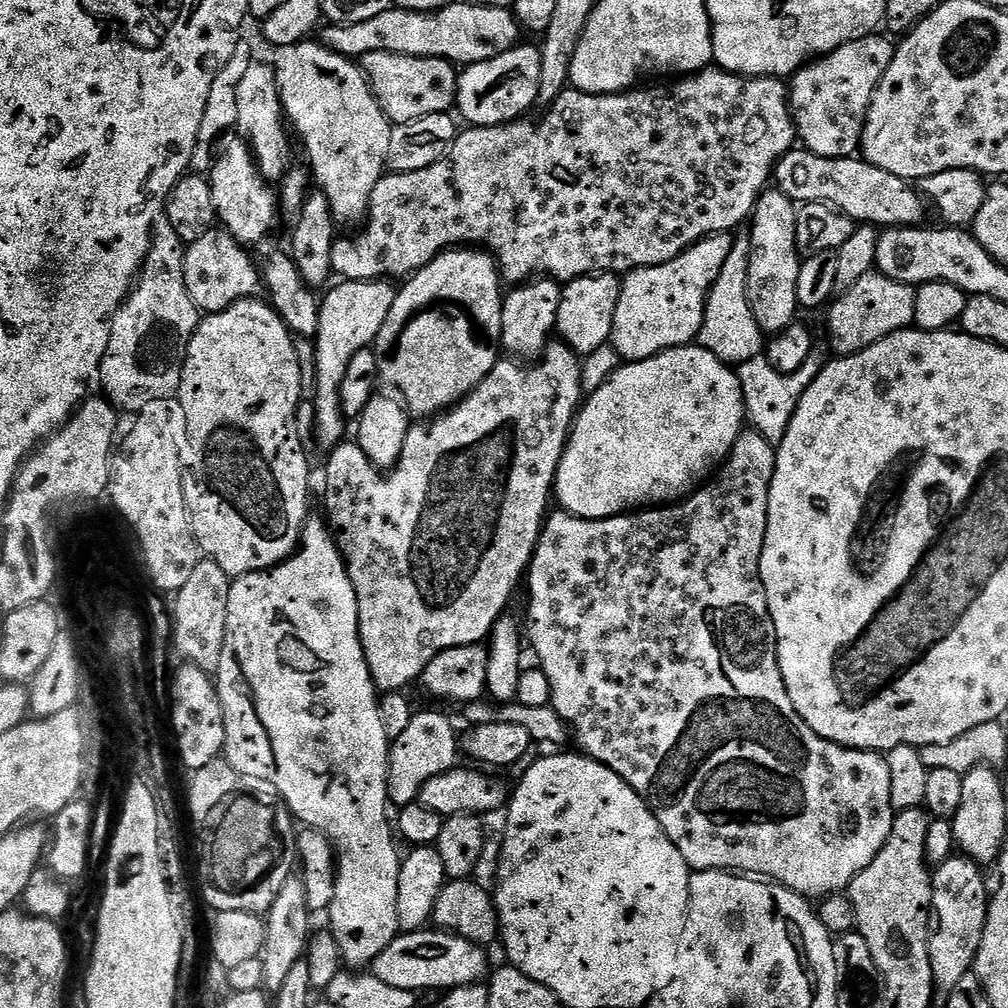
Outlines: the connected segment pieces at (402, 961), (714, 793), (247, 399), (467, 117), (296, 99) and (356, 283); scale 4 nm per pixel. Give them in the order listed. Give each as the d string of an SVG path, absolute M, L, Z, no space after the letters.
M428 931L397 934L394 942L386 946L386 950L382 950L382 954L378 954L374 961L374 975L387 986L415 994L420 994L423 988L451 990L468 984L480 984L489 975L488 956L484 953L487 951L481 945L473 944L455 932Z
M745 430L745 431L743 431L743 432L741 432L741 433L740 433L740 437L739 437L739 438L738 438L738 442L734 442L734 446L733 446L733 447L732 447L732 449L731 449L731 450L730 450L730 454L729 454L729 455L728 455L728 458L727 458L727 460L725 460L725 461L724 461L724 463L723 463L723 464L721 464L721 465L720 465L720 467L719 467L719 469L718 469L718 471L717 471L717 472L716 472L716 473L715 473L715 476L714 476L714 479L713 479L713 480L712 480L712 481L711 481L711 482L708 482L708 483L705 483L705 484L704 484L704 485L703 485L703 486L701 486L701 487L699 487L699 488L697 488L697 489L696 489L696 491L695 491L695 492L693 492L693 493L692 493L692 495L691 495L691 496L689 496L689 497L687 497L687 499L685 499L685 500L684 500L684 501L683 501L683 502L677 502L677 503L675 503L675 504L673 504L673 505L671 505L671 506L652 506L652 507L649 507L649 508L648 508L648 509L647 509L647 510L636 510L636 511L633 511L633 512L632 512L632 513L631 513L631 514L625 514L625 515L623 515L623 516L612 516L612 517L611 517L611 518L609 518L609 520L587 520L587 519L586 519L586 518L582 518L582 517L581 517L581 516L575 516L575 515L574 515L574 514L570 514L570 513L569 513L569 512L566 512L566 511L563 511L563 510L556 510L556 513L554 513L554 512L555 512L555 511L553 511L553 512L552 512L552 513L551 513L551 515L549 515L549 516L548 516L548 517L547 517L547 519L545 519L545 521L544 521L544 526L543 526L543 528L541 528L541 529L540 529L540 540L539 540L539 542L538 542L538 543L536 543L536 550L535 550L535 552L533 552L533 553L532 553L532 563L531 563L531 564L529 564L529 565L528 565L528 570L527 570L527 573L526 573L526 588L527 588L527 584L528 584L528 624L527 624L527 620L526 620L526 636L527 636L527 639L528 639L528 636L529 636L529 638L530 638L530 639L532 639L532 648L533 648L533 650L534 650L534 651L536 651L536 656L537 656L537 658L538 658L538 659L540 659L540 661L538 661L538 667L539 667L539 669L540 669L540 670L541 670L541 671L543 671L543 672L544 672L544 674L545 674L545 676L546 676L546 678L548 678L548 679L549 679L549 686L550 686L550 694L551 694L551 696L552 696L552 697L551 697L551 703L550 703L550 707L551 707L551 708L553 708L553 710L554 710L554 711L555 711L555 712L557 712L557 713L558 713L558 714L559 714L559 716L561 716L561 718L563 718L563 719L564 719L564 720L565 720L565 721L566 721L566 722L567 722L567 723L568 723L568 727L569 727L569 729L571 729L571 731L572 731L572 732L573 732L573 733L574 733L574 744L575 744L575 740L576 740L576 744L577 744L577 746L578 746L578 747L580 747L580 748L577 748L577 749L579 749L579 751L580 751L580 752L581 752L581 753L583 753L583 755L586 755L586 756L588 756L588 757L589 757L589 758L591 758L591 760L597 760L597 762L598 762L598 763L599 763L599 764L604 764L604 765L605 765L605 766L606 766L606 767L607 767L607 768L609 768L609 769L610 769L610 770L614 770L614 774L618 774L618 775L619 775L619 776L620 776L620 777L622 777L622 778L623 778L623 779L624 779L624 781L625 781L625 782L627 782L627 784L628 784L628 785L629 785L629 786L631 786L631 788L633 788L633 789L634 789L634 790L635 790L635 792L636 792L636 793L638 793L638 794L639 794L639 795L640 795L640 797L642 797L642 799L644 799L644 800L645 800L645 801L646 801L646 802L647 802L647 804L648 804L648 808L649 808L649 810L651 810L651 811L652 811L652 813L654 813L654 814L655 814L655 816L656 816L656 821L657 821L657 822L658 822L658 823L659 823L659 824L660 824L660 825L661 825L661 826L662 826L662 830L663 830L663 831L664 831L664 832L665 832L665 833L666 833L666 834L667 834L667 835L668 835L668 837L669 837L669 838L670 838L670 842L674 842L674 846L675 846L675 847L676 847L676 849L678 849L678 850L679 850L679 851L680 851L680 853L681 853L681 854L682 854L682 858L683 858L683 859L684 859L684 861L686 861L686 862L687 862L687 864L688 864L688 867L689 867L689 869L692 869L692 870L695 870L695 871L698 871L698 872L735 872L735 873L737 873L737 874L747 874L747 875L749 875L749 876L751 876L751 877L753 877L753 878L763 878L763 879L765 879L765 880L767 880L767 881L769 881L769 882L775 882L775 883L778 883L778 884L780 884L780 885L782 885L782 886L783 886L783 887L784 887L784 888L788 888L788 889L790 889L790 890L791 890L791 891L792 891L792 892L796 892L796 893L798 893L798 895L800 895L800 896L802 896L802 897L805 897L805 898L813 898L813 897L812 897L812 896L816 896L816 897L815 897L815 898L823 898L823 897L825 897L825 896L834 896L834 895L837 895L837 894L840 894L840 893L843 893L843 892L844 892L844 891L845 891L845 889L847 889L847 887L848 887L848 885L849 885L849 884L851 884L851 882L852 882L852 879L854 879L854 878L855 878L855 877L856 877L856 876L857 876L857 875L858 875L858 874L862 874L862 870L866 870L866 866L870 866L870 862L874 862L874 858L878 858L878 850L882 850L882 846L883 846L883 845L884 845L884 844L885 844L885 843L886 843L886 841L887 841L887 840L888 840L888 839L889 839L889 838L890 838L890 830L891 830L891 829L892 829L892 821L893 821L893 819L894 819L894 813L893 813L893 810L892 810L892 803L891 803L891 802L890 802L890 766L889 766L889 765L888 765L888 761L887 761L887 759L885 759L885 757L884 757L884 756L883 756L883 755L881 755L881 753L879 753L879 752L866 752L866 751L864 751L864 749L862 749L862 748L843 748L843 746L841 746L841 744L835 744L835 743L834 743L834 742L830 742L830 741L829 741L829 740L827 740L827 739L826 739L826 738L822 738L822 737L821 737L821 736L819 736L819 735L818 735L818 734L814 734L814 730L810 730L810 726L806 726L806 722L805 722L805 721L804 721L804 720L803 720L803 719L802 719L802 718L801 718L801 717L800 717L800 715L799 715L799 714L798 714L798 710L794 710L794 702L790 702L790 694L789 694L789 693L788 693L788 691L787 691L787 690L786 690L786 682L784 682L784 681L783 681L783 680L782 680L782 670L781 670L781 669L780 669L780 667L779 667L779 666L778 666L778 654L777 654L777 653L776 653L776 631L775 631L775 630L774 630L774 622L773 622L773 621L772 621L772 619L771 619L771 618L770 618L770 610L769 610L769 609L768 609L768 603L767 603L767 602L766 602L766 590L765 590L765 589L764 589L764 583L763 583L763 582L762 582L762 578L761 578L761 577L760 577L760 559L761 559L761 558L762 558L762 550L763 550L763 549L764 549L764 543L765 543L765 542L766 542L766 518L767 518L767 517L768 517L768 503L769 503L769 502L770 502L770 482L771 482L771 481L772 481L772 479L773 479L773 478L774 478L774 466L775 466L775 465L776 465L776 448L775 448L775 447L774 447L774 446L773 446L773 445L772 445L772 444L771 444L771 443L770 443L770 442L766 442L766 438L762 438L762 434L758 434L758 433L757 433L757 432L756 432L756 431L754 431L754 430Z
M260 298L239 300L221 312L205 315L192 331L188 339L188 349L184 351L184 363L180 365L180 386L178 399L186 416L188 443L182 456L183 486L185 506L188 508L192 537L196 539L199 551L207 559L214 561L229 578L245 576L251 572L265 572L283 563L297 551L300 533L309 519L308 513L308 458L300 445L301 433L296 427L296 407L302 401L300 395L302 374L298 370L296 343L293 333L282 322L271 303Z
M521 42L515 48L506 50L484 62L467 65L459 73L456 81L455 111L460 111L459 119L465 125L477 128L489 128L499 124L508 124L519 119L540 99L542 82L542 58L535 43Z
M309 38L279 49L277 56L280 57L274 60L274 67L280 107L290 128L292 123L293 130L304 143L311 179L326 202L330 202L333 221L340 226L359 225L365 219L374 186L385 175L384 152L390 146L394 125L384 117L384 111L378 106L357 61L330 50L322 42L316 41L315 44L314 41Z
M384 278L378 280L344 280L340 282L337 288L329 287L323 293L325 296L322 296L320 300L318 330L314 337L314 343L316 343L316 366L314 362L314 372L316 368L316 396L314 396L316 427L314 437L316 436L317 442L324 447L324 450L335 448L337 444L345 439L344 423L346 423L346 417L344 411L340 408L342 378L346 376L346 366L350 366L350 358L354 358L354 354L358 350L375 345L376 336L386 322L386 314L390 310L397 293L397 289L395 287L391 288L388 284L391 283Z

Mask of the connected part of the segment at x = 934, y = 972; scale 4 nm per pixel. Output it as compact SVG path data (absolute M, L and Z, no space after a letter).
M954 854L946 862L935 865L932 872L932 910L928 918L928 953L930 974L937 997L951 996L958 982L973 971L978 946L986 930L986 914L990 884L984 881L985 869L977 861Z

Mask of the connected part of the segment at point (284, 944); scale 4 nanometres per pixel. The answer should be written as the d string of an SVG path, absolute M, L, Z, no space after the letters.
M296 874L289 875L273 900L265 919L264 951L261 955L262 986L270 994L280 991L280 988L293 968L301 961L309 941L311 911L307 904L307 894L303 879Z

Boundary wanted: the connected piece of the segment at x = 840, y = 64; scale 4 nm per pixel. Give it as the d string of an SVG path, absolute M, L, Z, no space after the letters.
M873 34L863 36L854 42L846 42L838 46L838 50L828 52L825 56L813 59L799 68L791 77L788 89L788 104L792 108L792 121L796 127L799 143L808 151L822 158L855 157L860 152L860 139L864 133L864 119L872 101L878 82L886 74L896 49L887 35Z

